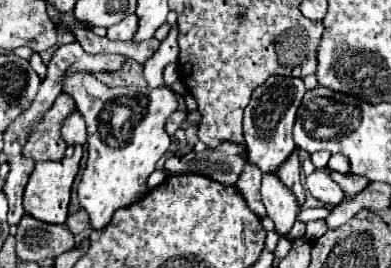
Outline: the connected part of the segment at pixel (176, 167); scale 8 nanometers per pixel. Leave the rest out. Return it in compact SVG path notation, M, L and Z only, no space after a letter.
M225 142L219 148L207 148L205 152L189 152L185 156L171 156L165 162L165 174L201 174L227 186L235 186L241 168L245 164L245 148L241 144Z

